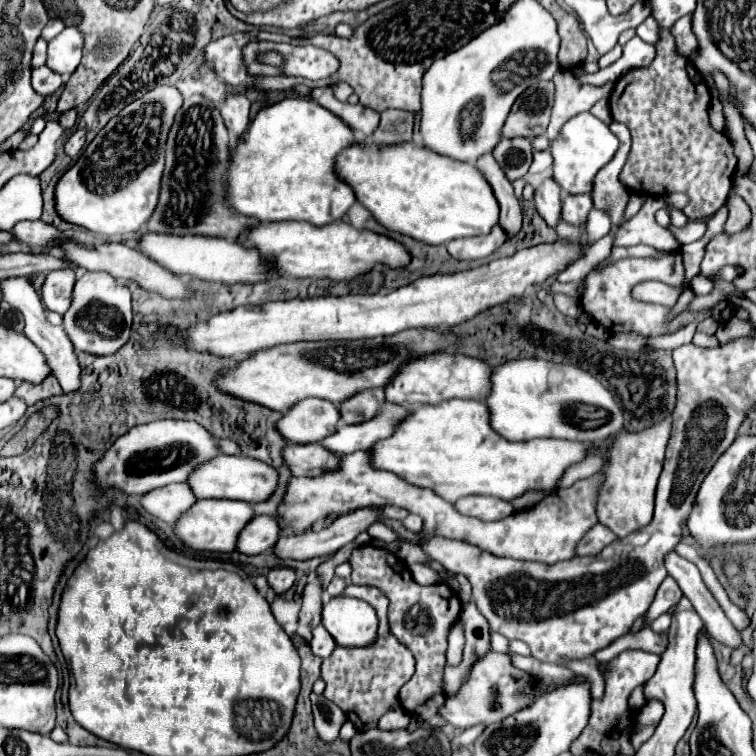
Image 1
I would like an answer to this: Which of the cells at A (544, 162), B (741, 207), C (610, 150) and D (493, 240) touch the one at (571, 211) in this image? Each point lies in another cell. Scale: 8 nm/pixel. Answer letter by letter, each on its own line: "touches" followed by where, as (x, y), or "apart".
A: apart
B: apart
C: touches (577, 193)
D: apart

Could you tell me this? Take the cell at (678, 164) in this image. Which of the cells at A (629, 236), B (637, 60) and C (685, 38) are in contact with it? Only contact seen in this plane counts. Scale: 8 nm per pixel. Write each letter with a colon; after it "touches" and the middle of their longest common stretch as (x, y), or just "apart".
A: touches (655, 195)
B: touches (639, 67)
C: touches (675, 45)

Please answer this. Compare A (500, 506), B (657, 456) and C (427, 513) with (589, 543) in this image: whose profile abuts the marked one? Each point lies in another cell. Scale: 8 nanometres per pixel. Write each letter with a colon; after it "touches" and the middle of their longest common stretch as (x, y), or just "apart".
A: apart
B: touches (609, 528)
C: touches (583, 538)

